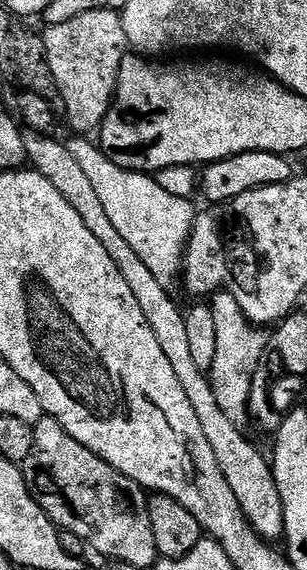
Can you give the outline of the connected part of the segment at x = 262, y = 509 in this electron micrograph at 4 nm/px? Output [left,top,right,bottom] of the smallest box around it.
[24,131,283,543]

